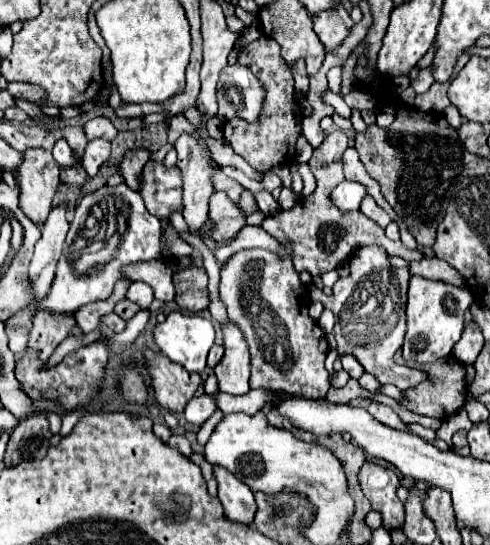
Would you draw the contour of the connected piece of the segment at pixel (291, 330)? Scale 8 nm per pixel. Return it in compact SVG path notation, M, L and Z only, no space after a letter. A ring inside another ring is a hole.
M280 244L276 252L254 248L252 256L244 256L242 260L234 260L236 256L224 260L220 264L220 298L228 308L228 318L238 324L240 332L244 332L244 340L250 352L250 388L266 388L274 392L286 392L302 398L324 398L330 390L330 376L324 368L324 360L328 354L328 342L324 330L316 320L308 316L310 296L296 268L292 268L292 244Z

